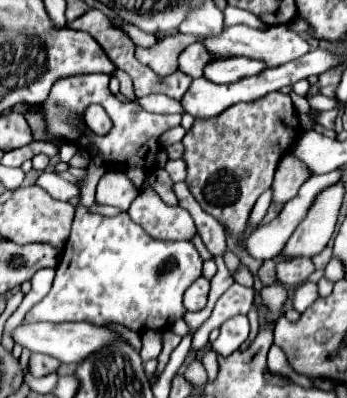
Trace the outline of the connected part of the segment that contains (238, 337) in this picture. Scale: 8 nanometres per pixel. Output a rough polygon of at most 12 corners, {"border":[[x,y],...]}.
{"border":[[245,315],[223,323],[213,351],[227,357],[249,335]]}

